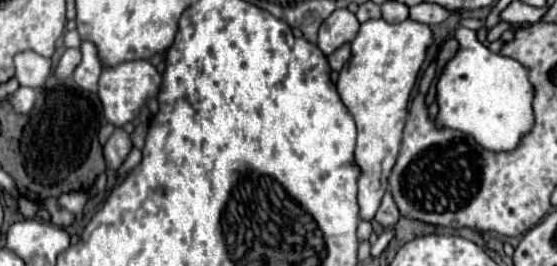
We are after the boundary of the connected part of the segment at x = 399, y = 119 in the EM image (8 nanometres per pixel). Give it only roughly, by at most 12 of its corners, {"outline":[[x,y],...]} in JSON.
{"outline":[[361,23],[337,91],[357,123],[361,219],[381,205],[429,45]]}

